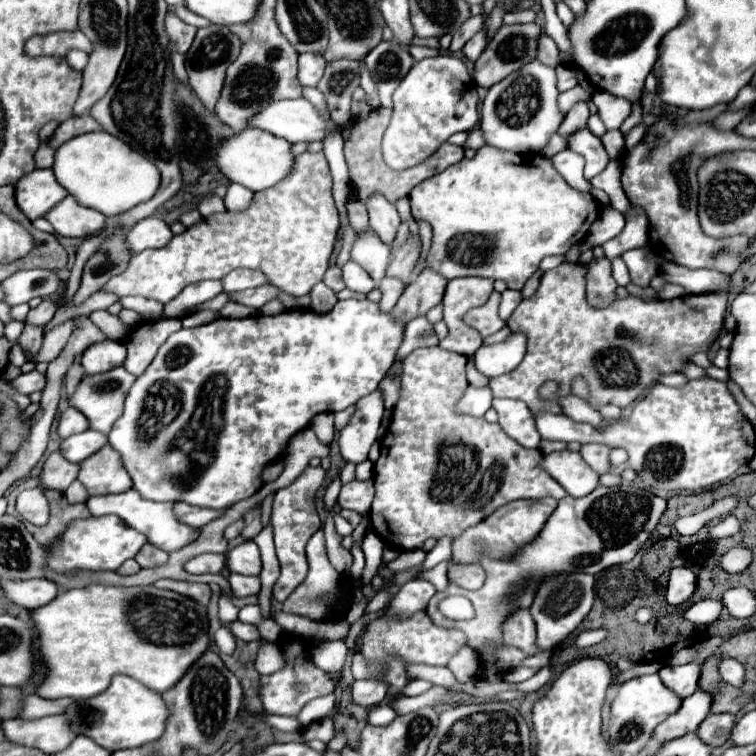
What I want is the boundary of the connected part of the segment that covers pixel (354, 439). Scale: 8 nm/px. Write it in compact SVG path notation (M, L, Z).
M381 389L357 401L357 409L349 425L341 431L339 445L345 461L361 463L367 459L371 445L377 441L377 431L383 419L383 393Z

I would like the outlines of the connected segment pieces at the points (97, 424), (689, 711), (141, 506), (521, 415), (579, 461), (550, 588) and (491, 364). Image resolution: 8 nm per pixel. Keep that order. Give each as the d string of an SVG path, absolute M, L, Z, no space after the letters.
M115 367L111 371L97 373L97 375L83 375L79 387L75 389L73 395L67 397L67 401L71 407L75 407L77 411L81 411L87 417L89 429L107 435L111 431L113 423L123 413L123 401L125 401L125 395L127 395L129 387L133 385L133 381L135 381L135 375L127 373L125 367Z
M695 691L691 697L683 699L675 715L671 715L659 727L655 727L653 739L657 743L665 743L667 739L677 739L697 731L701 721L709 715L709 707L711 707L711 695L705 691Z
M129 489L125 493L117 493L117 495L89 497L89 501L87 501L87 507L89 507L91 515L95 515L95 517L99 517L99 515L117 515L131 529L137 529L139 533L143 533L149 539L149 543L155 543L159 549L163 549L167 553L187 547L193 539L199 539L199 535L201 535L201 529L187 527L185 523L179 523L179 519L175 519L173 505L175 503L157 503L157 501L141 499L139 491L135 491L135 489Z
M495 399L495 411L499 413L501 429L523 447L537 448L541 435L535 427L535 417L523 401L509 401L509 399Z
M573 451L545 455L541 467L571 495L585 497L599 485L599 475L583 463L583 457Z
M575 573L575 575L557 575L541 585L535 595L535 603L531 605L531 617L537 625L537 645L545 651L555 649L569 633L577 629L577 625L587 617L595 601L593 593L593 577Z
M511 333L501 343L481 345L473 355L473 361L477 371L481 371L485 377L497 377L513 371L521 363L525 347L527 347L527 335Z

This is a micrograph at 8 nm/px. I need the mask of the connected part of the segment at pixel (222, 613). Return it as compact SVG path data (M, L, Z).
M221 591L221 597L219 597L219 617L223 623L231 623L237 619L237 613L239 609L231 603L231 597L227 591Z

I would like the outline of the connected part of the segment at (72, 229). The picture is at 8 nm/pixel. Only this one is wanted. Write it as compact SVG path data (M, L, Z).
M67 195L63 201L59 201L43 217L53 225L57 235L75 238L89 237L89 235L103 231L105 221L107 221L107 217L103 213L77 205L71 195Z

